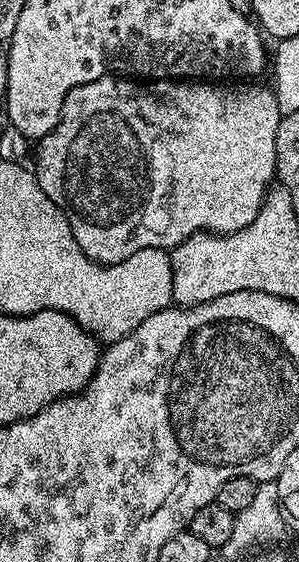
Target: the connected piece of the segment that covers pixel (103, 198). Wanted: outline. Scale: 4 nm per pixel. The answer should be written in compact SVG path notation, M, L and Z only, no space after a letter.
M110 75L83 83L70 91L61 108L59 123L36 146L35 176L39 187L43 187L45 194L65 212L65 218L75 235L75 243L79 243L81 250L92 261L99 265L117 265L123 259L135 255L135 251L172 251L179 243L183 243L183 239L196 233L234 233L253 222L270 192L269 184L277 177L277 132L283 116L282 102L276 92L257 84L261 83L221 84L206 83L201 79L145 79L138 83L125 75Z

